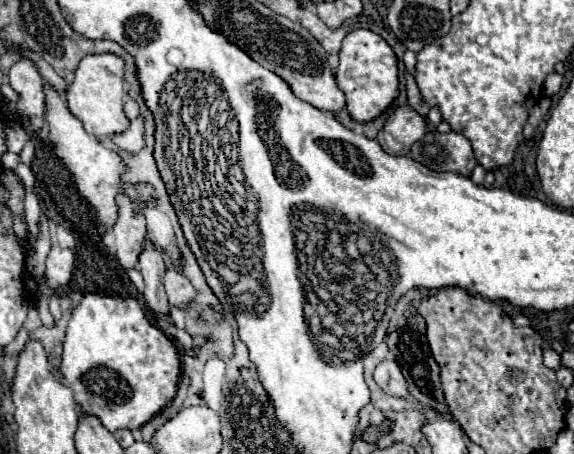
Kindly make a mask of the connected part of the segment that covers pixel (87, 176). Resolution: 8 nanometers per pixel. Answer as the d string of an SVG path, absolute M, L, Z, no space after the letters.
M45 86L45 104L47 104L47 124L49 124L49 142L53 146L53 154L65 164L65 168L71 172L75 186L79 194L89 202L93 208L93 218L105 226L111 228L117 220L117 204L115 198L119 194L127 194L127 184L121 180L123 172L127 170L127 164L121 160L121 156L115 150L105 148L95 136L87 134L83 128L83 122L73 116L67 108L67 102L57 94L53 86Z

